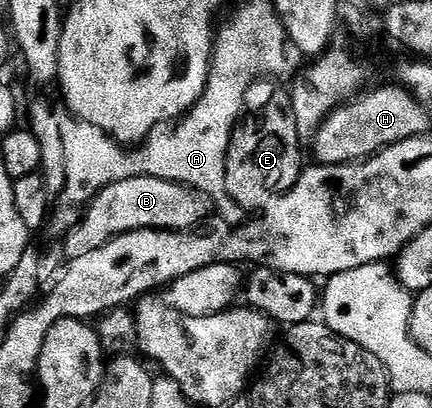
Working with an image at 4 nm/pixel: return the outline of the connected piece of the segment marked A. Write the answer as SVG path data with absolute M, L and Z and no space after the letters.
M209 78L206 94L199 99L188 116L177 124L178 130L174 134L155 131L145 144L130 152L92 123L77 119L63 120L62 134L67 159L66 189L70 193L82 193L86 188L98 191L117 181L146 174L189 186L201 194L225 194L226 160L230 154L230 144L234 142L234 130L238 128L246 112L246 105L240 105L238 110L236 103L240 103L240 99L236 93L232 93L232 99L224 99L226 107L220 107L216 105L216 101L222 101L218 97L226 93L214 89L218 89L218 81Z

